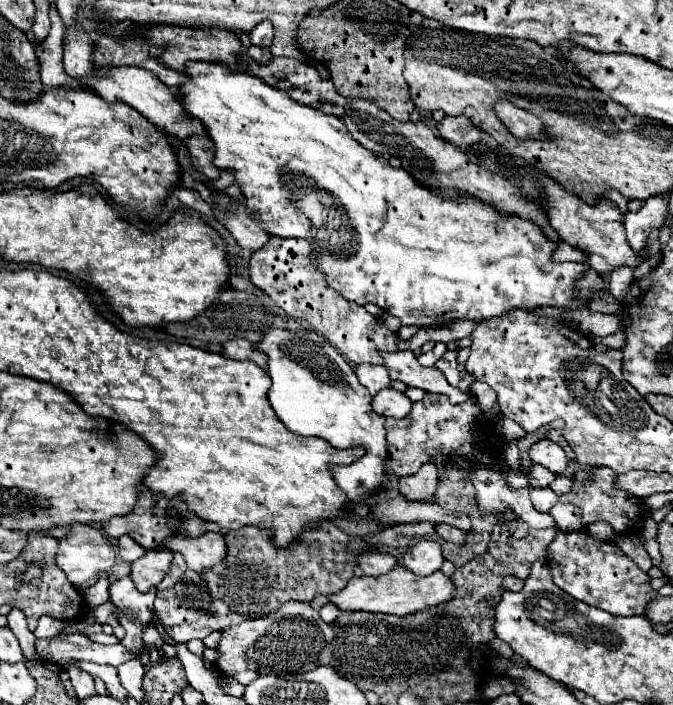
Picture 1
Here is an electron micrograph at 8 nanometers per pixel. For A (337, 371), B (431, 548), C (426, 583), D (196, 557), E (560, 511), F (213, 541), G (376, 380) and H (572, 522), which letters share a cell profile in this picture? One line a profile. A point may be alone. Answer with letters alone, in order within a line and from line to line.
A
B
C
D F
E H
G

